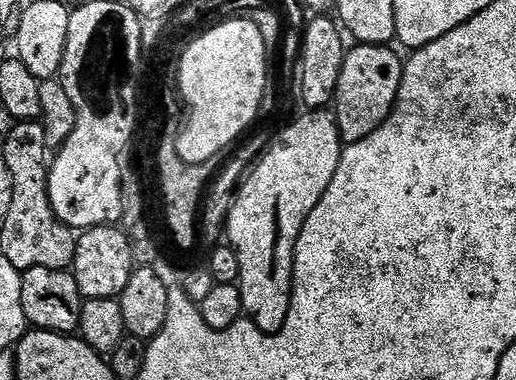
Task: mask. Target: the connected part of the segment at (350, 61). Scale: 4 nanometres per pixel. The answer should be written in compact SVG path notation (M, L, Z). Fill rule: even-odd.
M354 45L347 50L336 96L338 129L346 143L355 143L371 135L393 111L404 66L403 56L398 56L393 49L390 45Z

